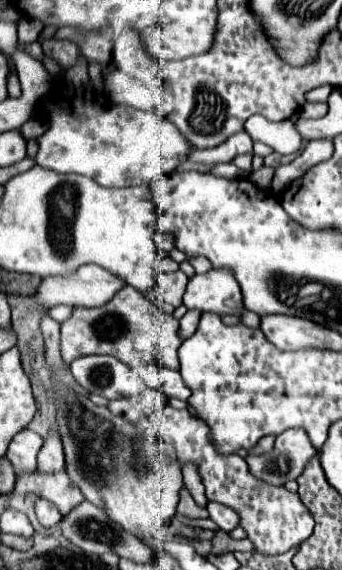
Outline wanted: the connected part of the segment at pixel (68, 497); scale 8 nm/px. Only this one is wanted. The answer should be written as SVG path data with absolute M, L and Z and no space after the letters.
M56 471L56 473L22 473L16 477L16 493L36 493L48 501L52 501L62 515L66 515L74 505L82 503L82 491L70 481L66 471Z

